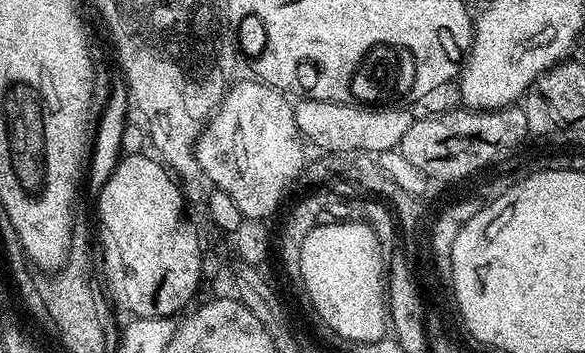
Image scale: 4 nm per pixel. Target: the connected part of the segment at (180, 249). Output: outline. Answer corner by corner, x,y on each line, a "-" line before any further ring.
143,154
127,156
120,157
108,182
97,194
99,222
107,233
103,238
107,245
107,282
111,285
116,304
128,310
128,315
136,318
171,318
194,296
195,289
201,283
203,250
190,220
183,215
180,187
168,167

